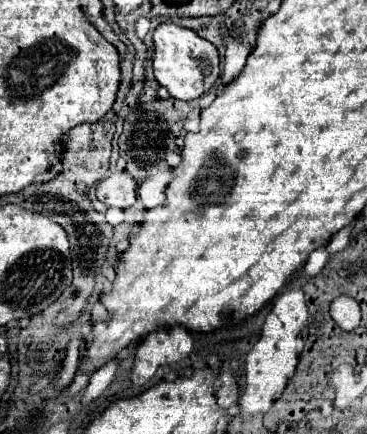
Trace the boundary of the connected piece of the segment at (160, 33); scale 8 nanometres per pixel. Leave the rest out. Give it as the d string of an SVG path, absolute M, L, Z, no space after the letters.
M163 23L153 33L155 55L153 71L159 85L167 87L171 97L181 101L193 101L211 91L219 79L219 53L213 43L199 37L195 31L179 27L175 23Z

